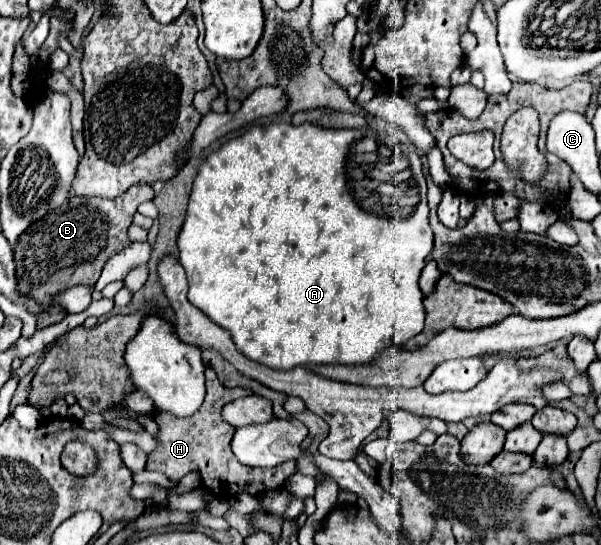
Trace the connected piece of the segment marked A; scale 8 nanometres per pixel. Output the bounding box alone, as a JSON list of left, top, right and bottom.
[177,122,433,370]

